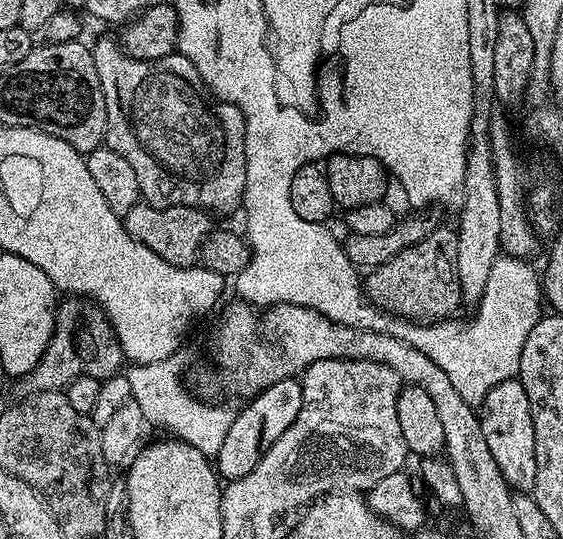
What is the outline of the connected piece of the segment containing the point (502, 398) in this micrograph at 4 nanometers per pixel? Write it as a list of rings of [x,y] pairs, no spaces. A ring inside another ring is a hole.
[[[517,378],[496,384],[492,392],[480,403],[480,417],[484,428],[484,441],[496,460],[496,468],[504,476],[506,485],[514,492],[530,492],[536,480],[536,432],[532,428],[532,404],[528,404],[528,392]]]

